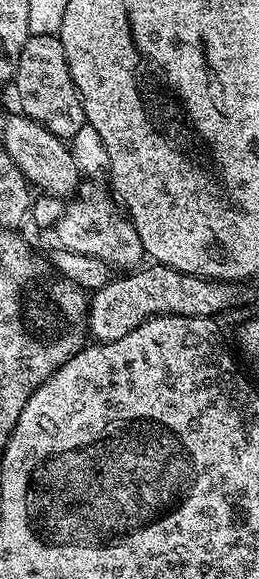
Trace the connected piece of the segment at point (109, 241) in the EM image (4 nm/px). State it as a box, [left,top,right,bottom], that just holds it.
[56,184,144,271]

